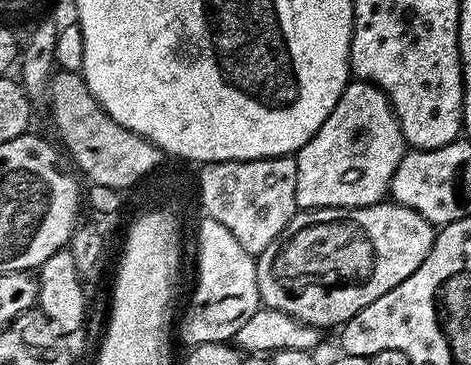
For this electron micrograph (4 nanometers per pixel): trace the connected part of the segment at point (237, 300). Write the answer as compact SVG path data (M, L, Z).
M208 217L202 218L202 220L202 223L197 227L197 288L193 291L193 300L190 301L189 308L185 311L185 320L181 323L181 339L186 343L186 348L189 349L199 345L207 345L208 343L229 343L239 333L239 328L250 319L251 313L255 313L257 308L262 306L261 298L259 297L256 258L249 255L247 249L243 249L243 245L239 245L239 241L235 241L235 237L231 237L231 233L227 233L227 229L223 229L223 225L219 225L219 221Z

